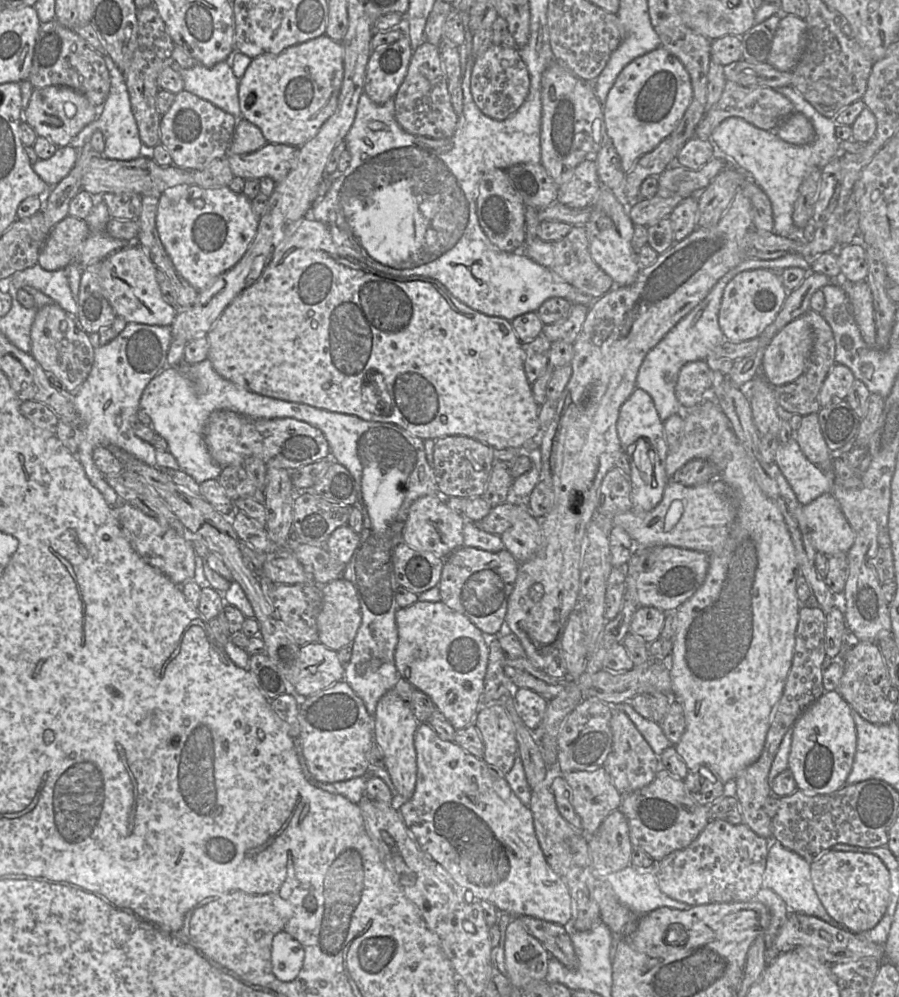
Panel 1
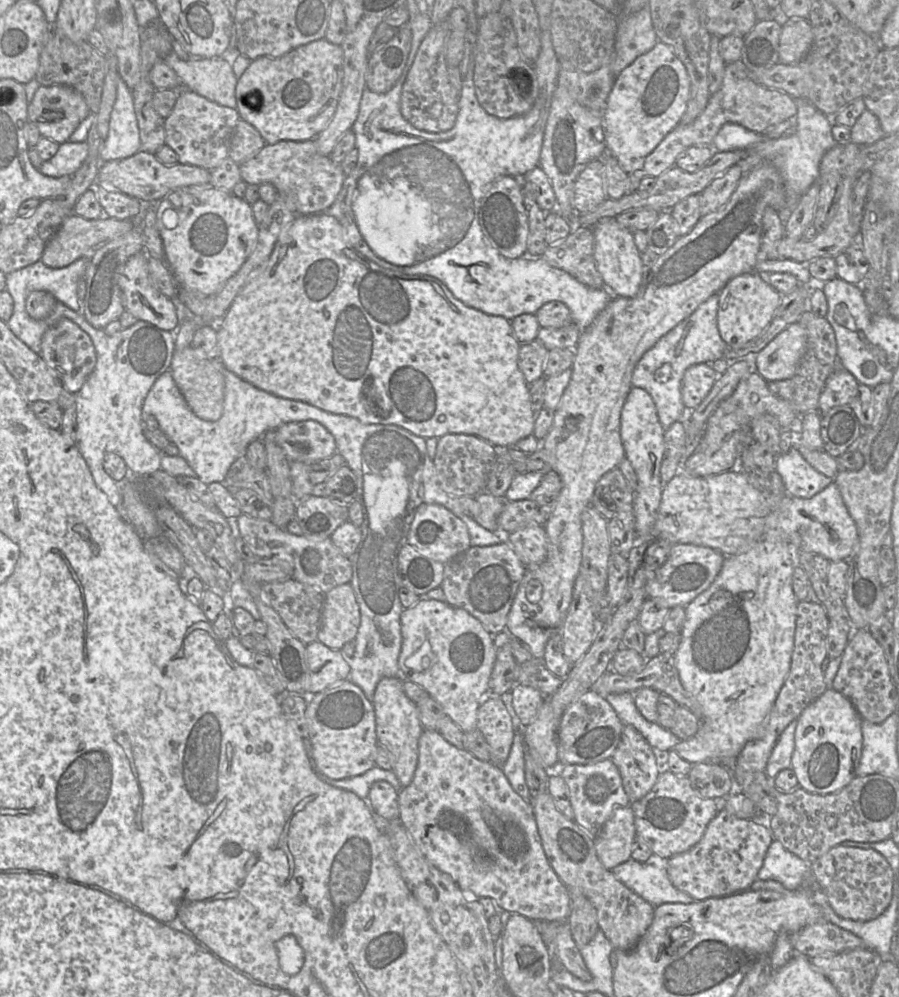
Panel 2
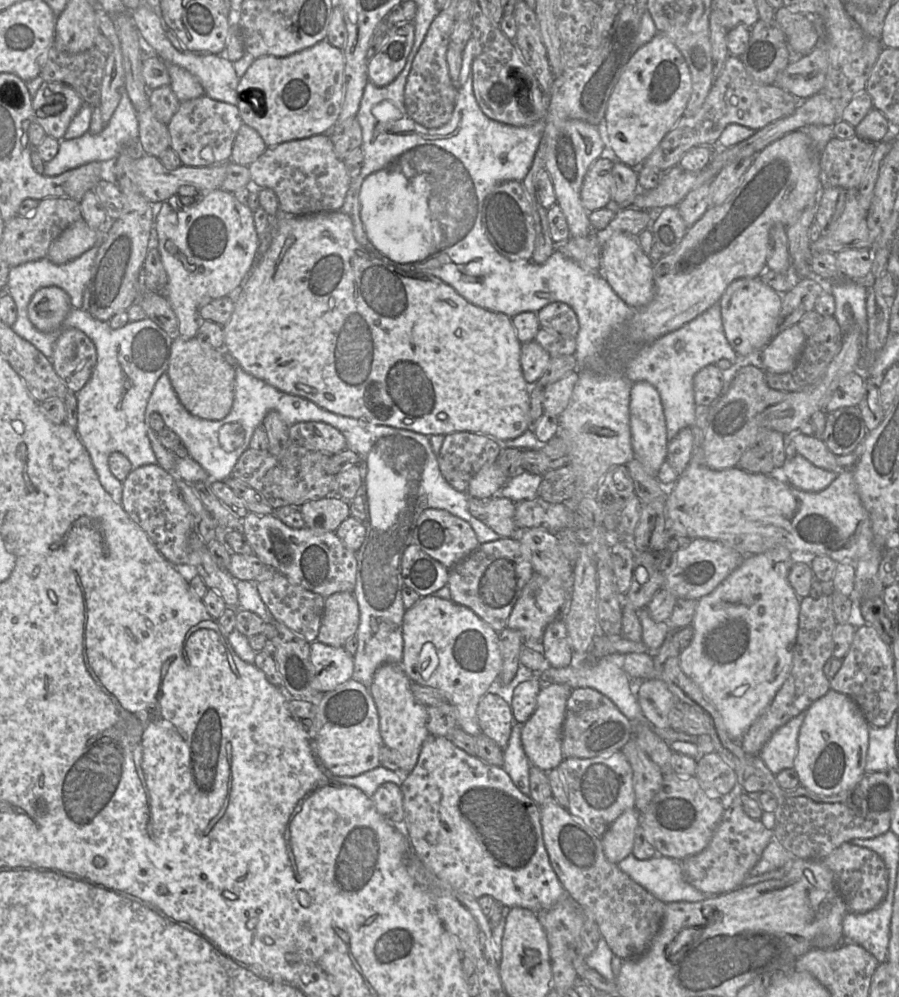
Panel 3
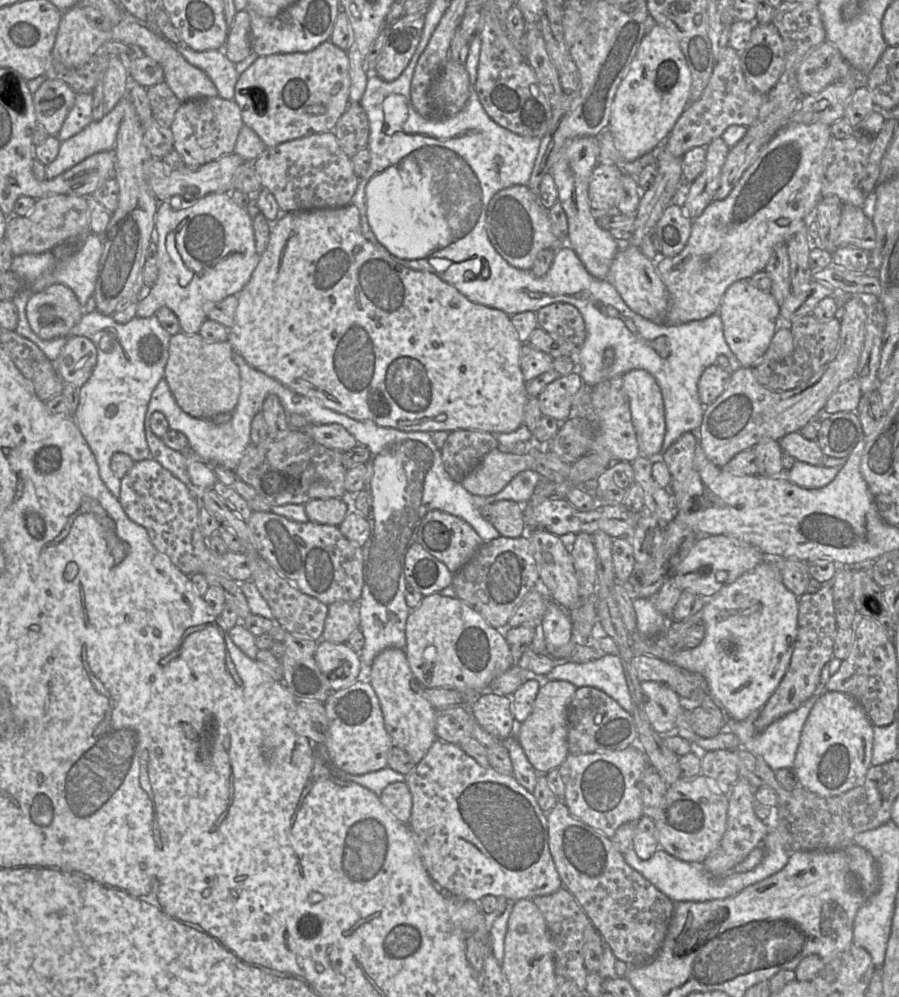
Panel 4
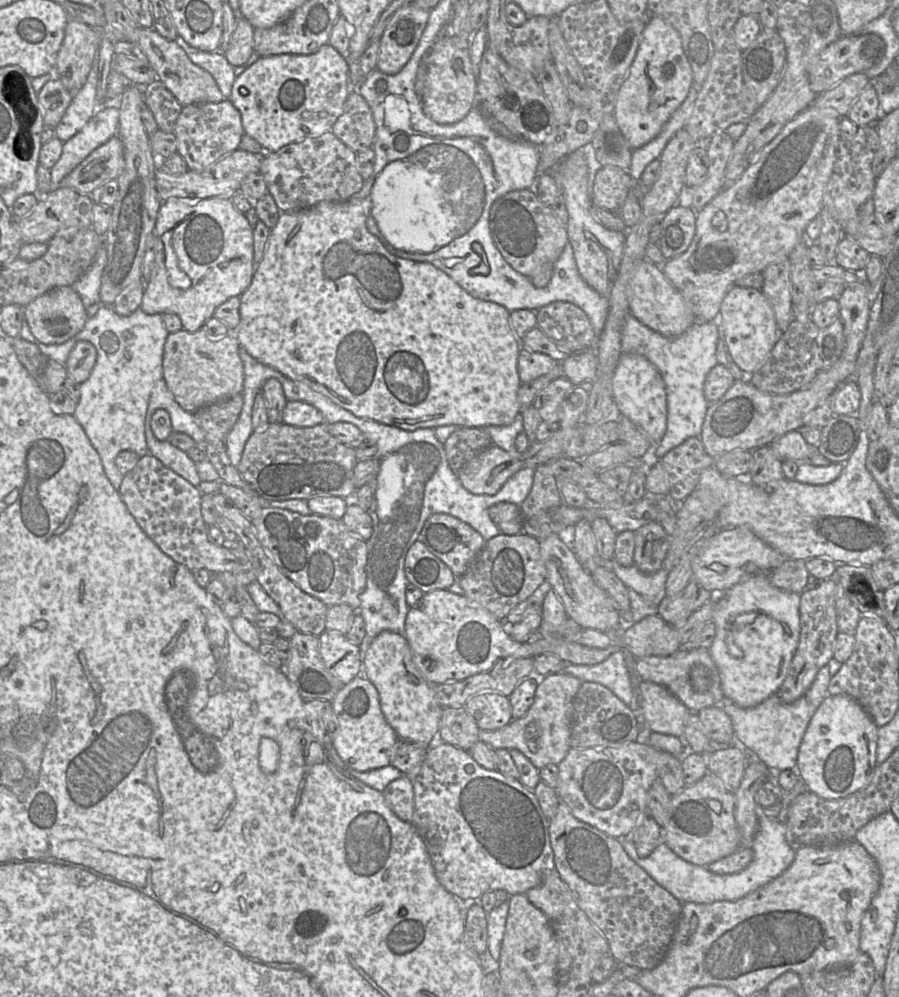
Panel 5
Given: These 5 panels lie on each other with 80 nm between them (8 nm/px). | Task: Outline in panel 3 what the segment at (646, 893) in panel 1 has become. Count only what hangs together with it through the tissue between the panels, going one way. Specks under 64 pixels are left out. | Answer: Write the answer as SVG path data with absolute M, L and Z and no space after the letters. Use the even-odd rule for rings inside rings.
M630 854L621 860L617 866L632 880L665 904L673 902L698 902L710 897L697 890L686 880L681 862L677 860L660 855L656 855L648 860L639 860L633 854Z

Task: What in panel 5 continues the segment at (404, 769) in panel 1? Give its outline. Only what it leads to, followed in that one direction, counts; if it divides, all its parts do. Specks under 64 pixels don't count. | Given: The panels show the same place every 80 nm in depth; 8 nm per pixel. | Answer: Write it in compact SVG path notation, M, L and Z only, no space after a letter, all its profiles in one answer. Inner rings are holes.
M382 631L371 642L363 659L365 675L376 687L386 721L400 741L431 745L437 741L443 707L435 694L435 685L423 679L417 669L404 635Z

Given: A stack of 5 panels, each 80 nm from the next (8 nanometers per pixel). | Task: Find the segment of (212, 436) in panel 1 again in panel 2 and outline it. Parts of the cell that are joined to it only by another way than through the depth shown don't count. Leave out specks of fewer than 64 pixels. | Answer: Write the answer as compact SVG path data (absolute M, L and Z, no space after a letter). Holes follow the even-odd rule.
M314 420L283 424L274 430L274 440L289 459L289 467L290 462L312 464L331 457L337 451L333 435L322 424Z

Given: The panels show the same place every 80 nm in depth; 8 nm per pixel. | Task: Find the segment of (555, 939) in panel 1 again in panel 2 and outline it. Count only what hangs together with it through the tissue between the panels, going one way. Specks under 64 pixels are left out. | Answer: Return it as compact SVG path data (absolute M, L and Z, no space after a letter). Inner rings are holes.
M567 922L562 923L561 928L555 940L558 959L577 978L582 981L590 981L592 974L584 963Z

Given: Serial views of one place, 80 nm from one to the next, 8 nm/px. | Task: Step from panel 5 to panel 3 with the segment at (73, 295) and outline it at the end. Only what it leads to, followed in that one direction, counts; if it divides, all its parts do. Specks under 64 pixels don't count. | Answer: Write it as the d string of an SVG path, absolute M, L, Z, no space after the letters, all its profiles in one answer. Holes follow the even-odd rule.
M56 286L36 291L28 304L28 315L33 326L41 332L56 329L72 308L69 295Z

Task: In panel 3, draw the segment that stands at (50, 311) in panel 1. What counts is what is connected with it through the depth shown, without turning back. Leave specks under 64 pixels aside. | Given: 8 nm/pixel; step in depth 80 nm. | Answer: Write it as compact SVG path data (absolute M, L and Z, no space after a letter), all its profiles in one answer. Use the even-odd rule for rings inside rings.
M68 328L55 342L50 360L68 390L77 394L92 375L97 361L96 347L83 331Z

